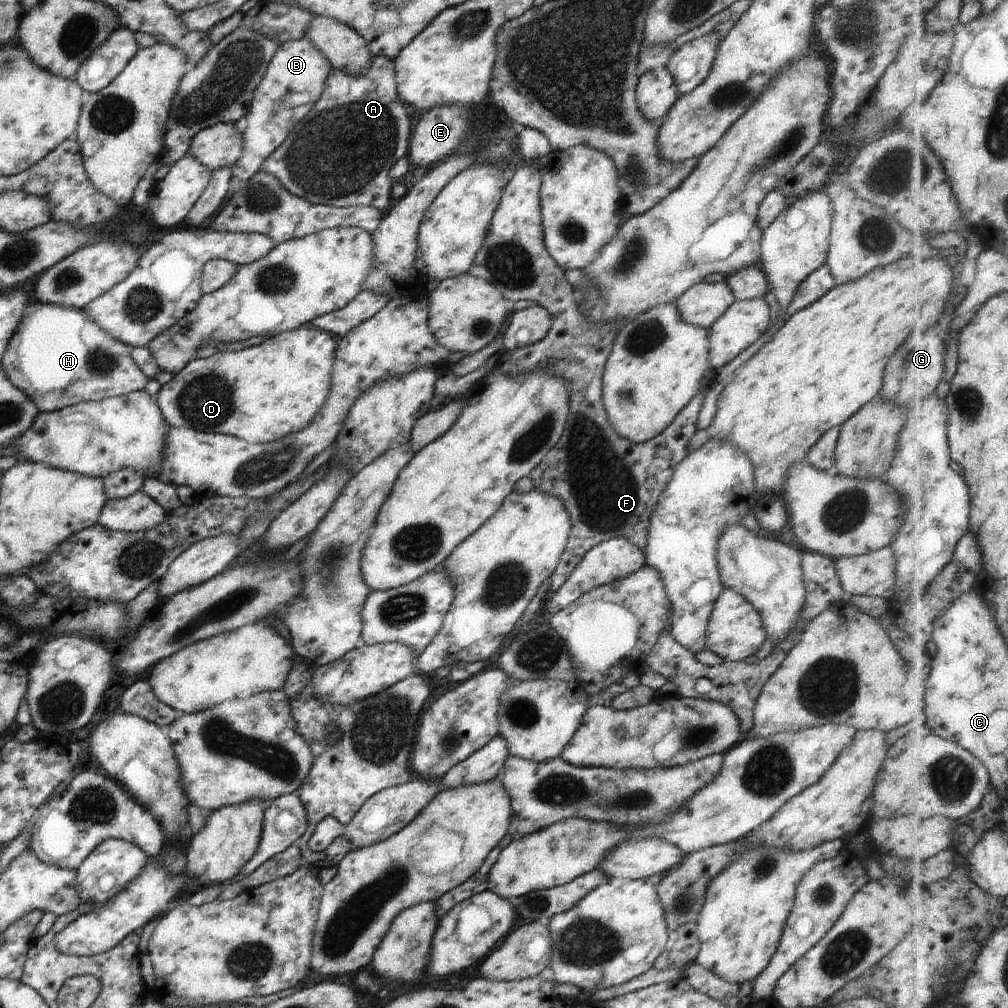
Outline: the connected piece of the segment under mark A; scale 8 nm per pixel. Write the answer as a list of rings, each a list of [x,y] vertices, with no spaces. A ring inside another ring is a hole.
[[[375,55],[371,60],[369,69],[362,75],[349,75],[347,72],[332,69],[325,82],[324,90],[320,98],[314,103],[312,110],[300,121],[294,125],[294,128],[289,132],[286,140],[262,163],[261,170],[271,174],[278,179],[288,192],[291,192],[297,197],[305,198],[308,202],[315,205],[332,205],[335,207],[355,207],[358,205],[368,205],[380,209],[383,216],[390,210],[394,200],[391,196],[391,188],[393,187],[392,180],[389,178],[389,172],[394,163],[402,157],[408,157],[408,147],[410,135],[412,132],[412,122],[410,116],[406,112],[406,105],[399,97],[397,91],[397,82],[395,81],[395,70],[393,60],[389,58]]]

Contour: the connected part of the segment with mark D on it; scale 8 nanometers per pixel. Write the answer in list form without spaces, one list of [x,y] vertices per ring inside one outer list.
[[[312,326],[284,331],[255,347],[191,360],[156,394],[171,428],[234,434],[247,443],[278,440],[304,428],[328,396],[338,338]]]

